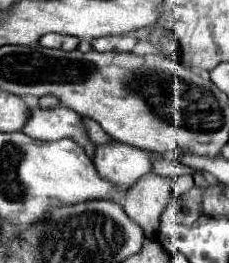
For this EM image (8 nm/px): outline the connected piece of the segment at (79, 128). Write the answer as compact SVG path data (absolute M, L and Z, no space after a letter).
M57 106L51 110L33 108L33 118L29 120L29 124L25 124L23 132L39 140L71 138L85 150L89 158L95 156L95 144L87 136L83 118L65 106Z

